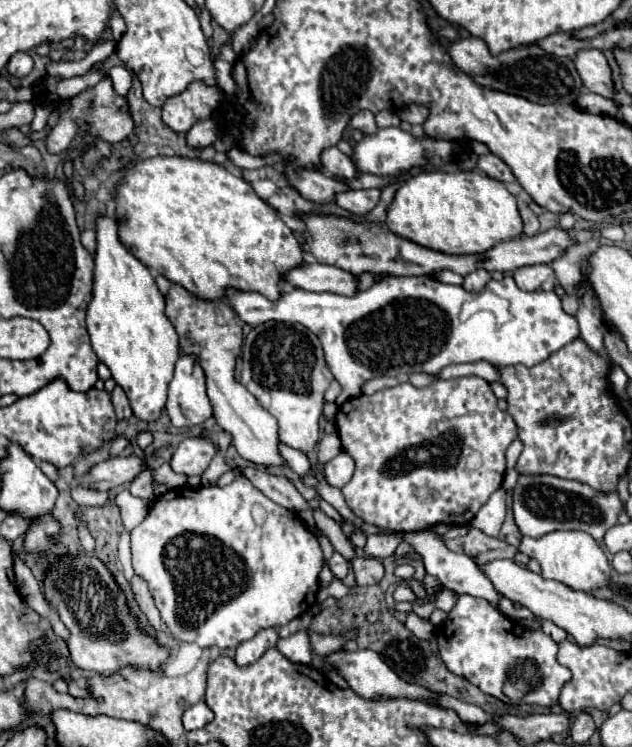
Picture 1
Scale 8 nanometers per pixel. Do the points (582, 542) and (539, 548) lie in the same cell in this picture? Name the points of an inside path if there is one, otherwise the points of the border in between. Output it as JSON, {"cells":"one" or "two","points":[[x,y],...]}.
{"cells":"one","points":[[561,544]]}

